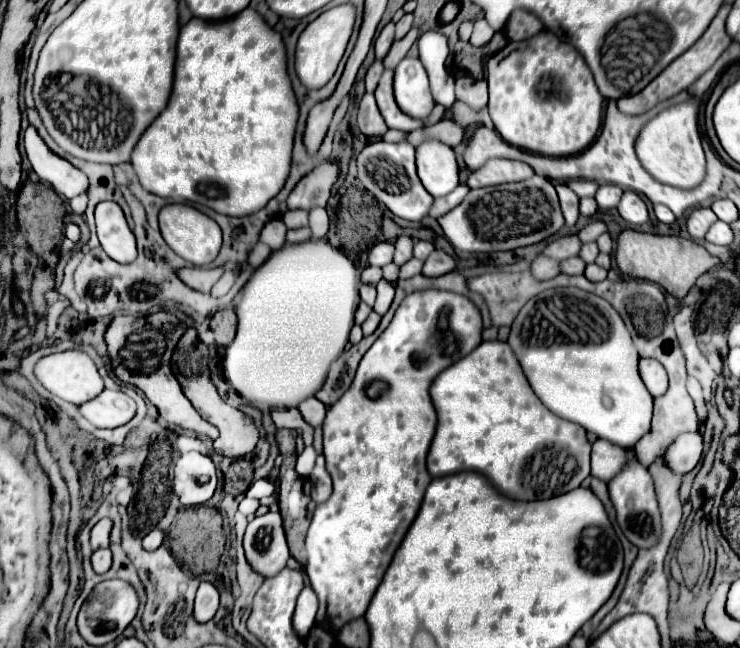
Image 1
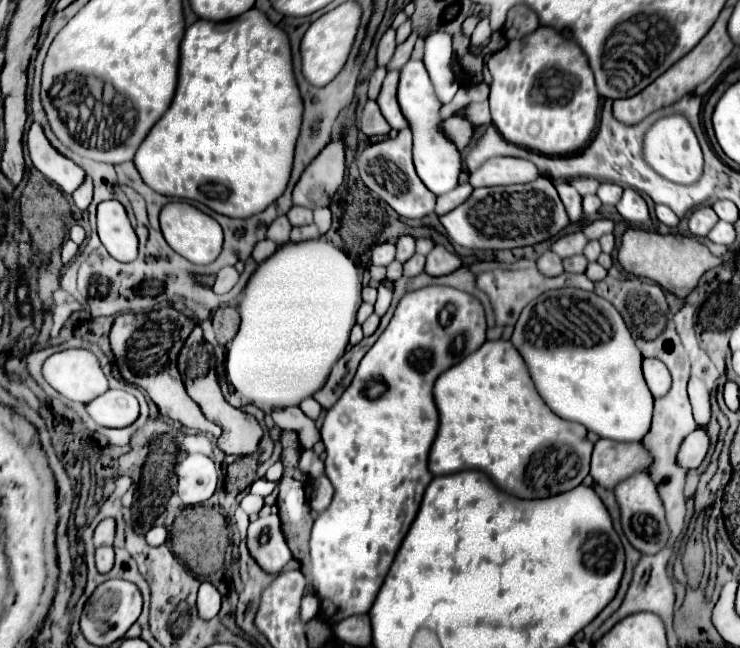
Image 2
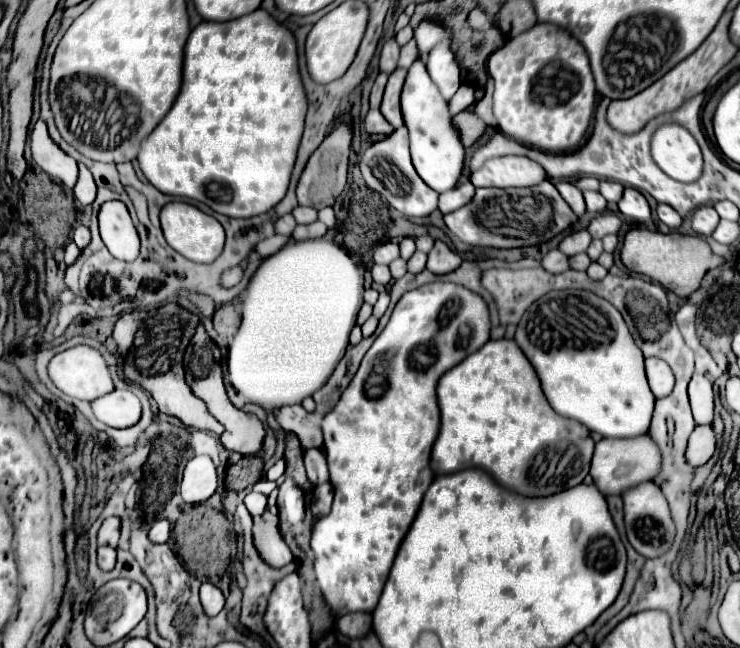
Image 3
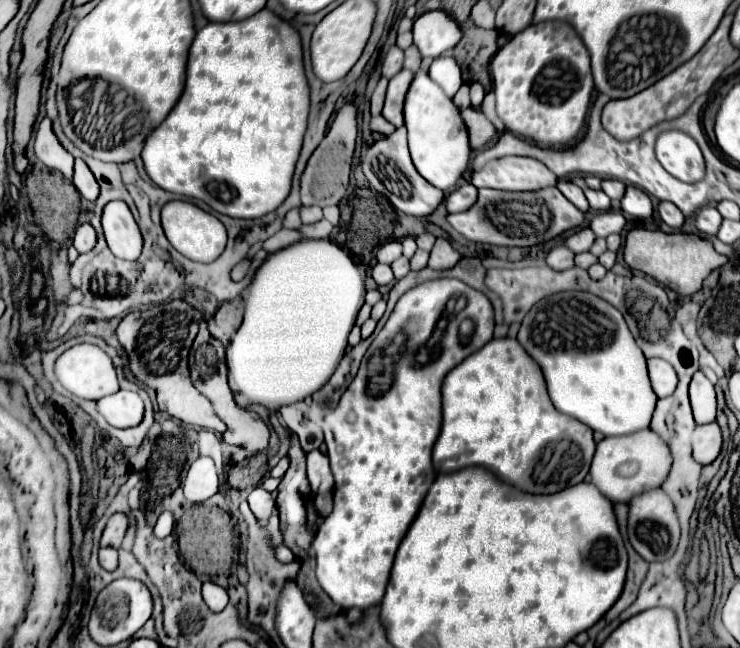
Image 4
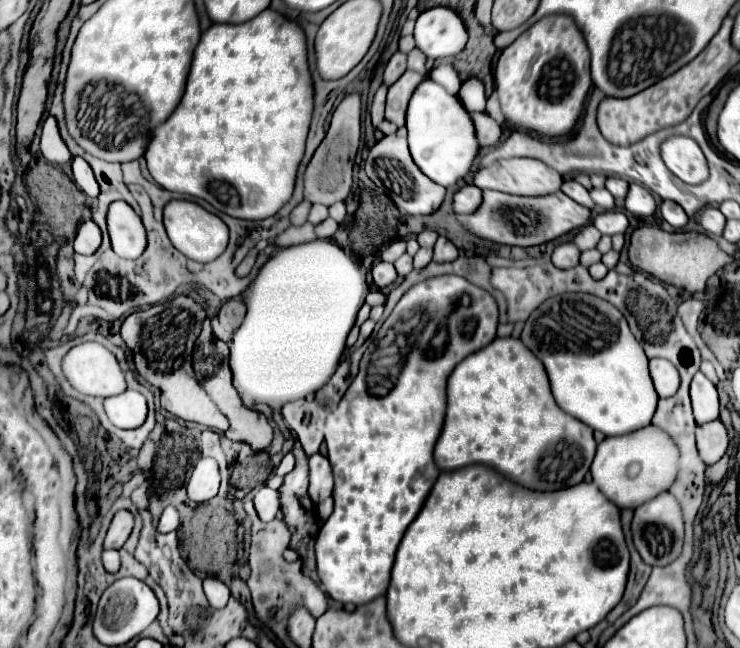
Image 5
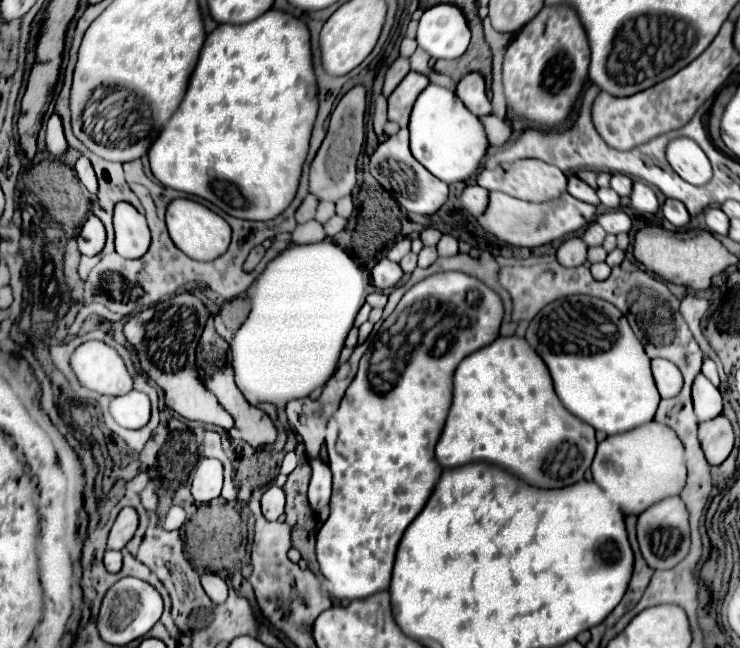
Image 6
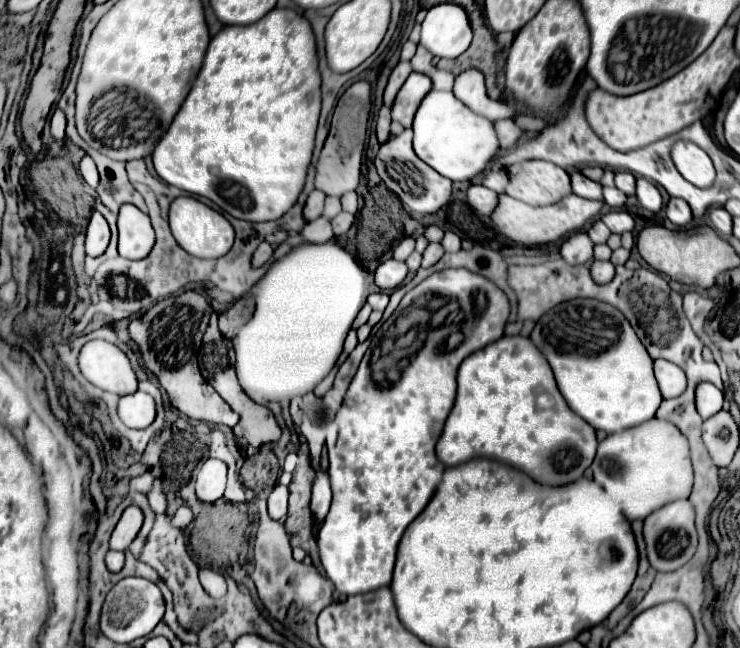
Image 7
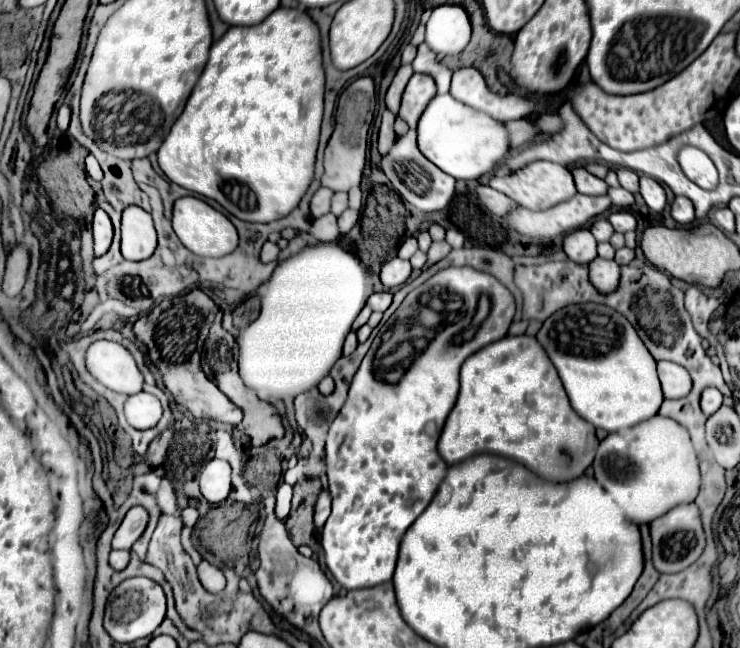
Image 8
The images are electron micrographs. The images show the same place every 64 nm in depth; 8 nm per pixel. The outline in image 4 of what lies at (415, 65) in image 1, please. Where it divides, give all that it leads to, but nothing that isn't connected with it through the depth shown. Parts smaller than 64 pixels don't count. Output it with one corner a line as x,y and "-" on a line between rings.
418,70
416,80
410,84
404,106
404,118
408,128
408,146
416,170
436,188
452,188
468,168
472,152
468,128
452,98
448,98
444,90
436,82
432,82
424,70

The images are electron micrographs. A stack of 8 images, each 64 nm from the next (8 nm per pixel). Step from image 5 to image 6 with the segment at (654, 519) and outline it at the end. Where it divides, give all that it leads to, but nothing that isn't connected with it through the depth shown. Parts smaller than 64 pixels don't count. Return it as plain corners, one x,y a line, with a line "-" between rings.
674,496
642,512
638,516
638,542
640,542
642,556
646,558
650,568
668,570
680,564
690,550
690,522
688,522
686,504
678,496

